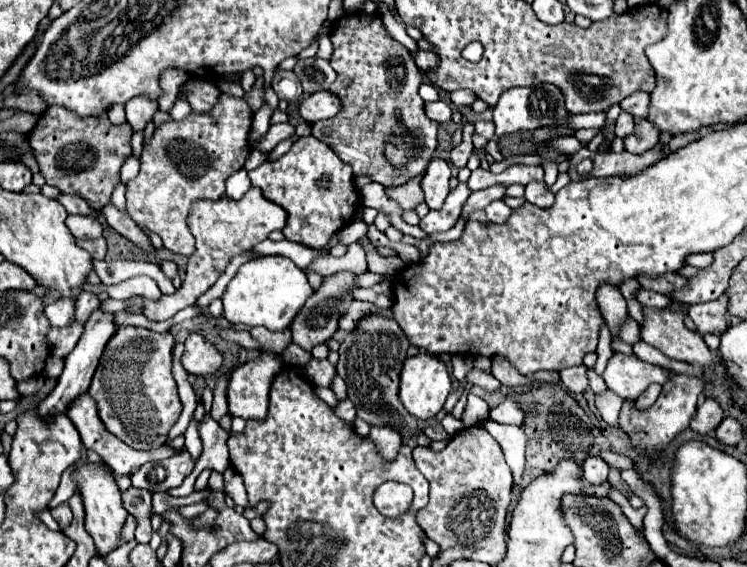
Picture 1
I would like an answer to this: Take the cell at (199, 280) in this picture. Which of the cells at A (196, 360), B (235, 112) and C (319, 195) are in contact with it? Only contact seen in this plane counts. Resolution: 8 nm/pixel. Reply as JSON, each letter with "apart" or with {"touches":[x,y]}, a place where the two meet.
{"A":"apart","B":{"touches":[189,215]},"C":{"touches":[274,203]}}

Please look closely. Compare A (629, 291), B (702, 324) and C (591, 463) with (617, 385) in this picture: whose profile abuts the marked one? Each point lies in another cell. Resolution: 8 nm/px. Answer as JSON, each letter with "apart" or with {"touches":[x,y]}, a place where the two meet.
{"A":"apart","B":"apart","C":"apart"}

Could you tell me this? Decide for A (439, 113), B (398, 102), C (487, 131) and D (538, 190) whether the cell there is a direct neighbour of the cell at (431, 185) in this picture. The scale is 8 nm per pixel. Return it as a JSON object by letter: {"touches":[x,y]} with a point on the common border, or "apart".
{"A":"apart","B":{"touches":[428,164]},"C":"apart","D":"apart"}

